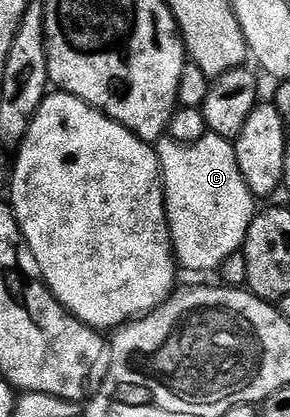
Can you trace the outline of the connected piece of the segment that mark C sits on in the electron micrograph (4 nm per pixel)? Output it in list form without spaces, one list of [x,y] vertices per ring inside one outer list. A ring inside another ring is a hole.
[[[166,134],[156,141],[161,160],[161,182],[165,189],[165,213],[173,239],[173,254],[182,269],[189,272],[213,272],[224,260],[240,253],[245,247],[247,230],[255,215],[255,198],[239,174],[236,147],[221,136],[207,134],[190,144],[175,142]]]

